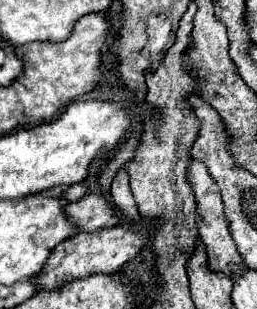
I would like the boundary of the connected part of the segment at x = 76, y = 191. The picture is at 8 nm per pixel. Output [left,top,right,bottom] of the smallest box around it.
[62,184,88,202]

